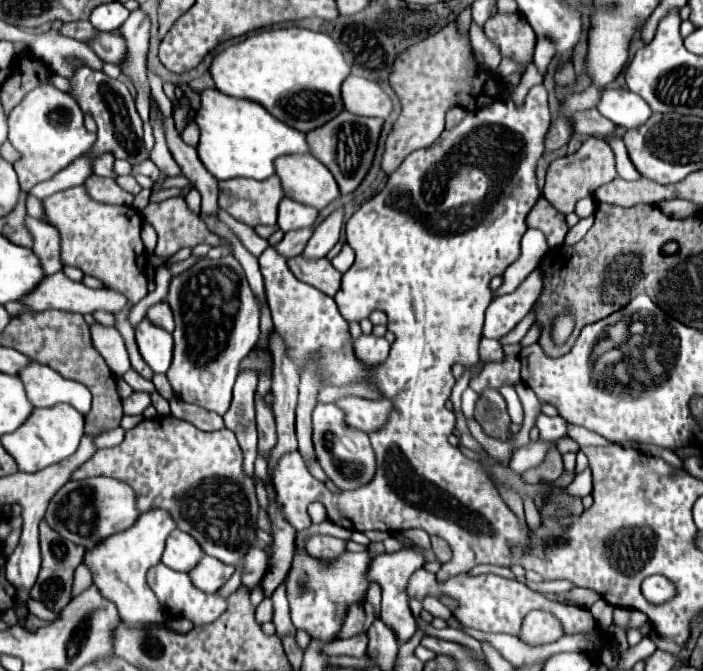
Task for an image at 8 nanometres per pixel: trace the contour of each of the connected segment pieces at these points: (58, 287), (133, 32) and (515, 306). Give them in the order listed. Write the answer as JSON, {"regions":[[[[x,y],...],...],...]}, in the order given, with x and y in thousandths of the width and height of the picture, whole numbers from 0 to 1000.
{"regions":[[[[84,404],[78,410],[70,410],[70,413],[64,413],[55,422],[58,425],[53,425],[38,443],[33,443],[33,449],[27,449],[33,455],[38,455],[44,463],[84,461],[84,463],[110,463],[115,469],[124,469],[124,466],[132,466],[138,461],[147,461],[152,466],[166,466],[175,458],[181,458],[181,446],[172,437],[158,434],[158,431],[149,431],[149,428],[147,431],[127,431],[118,422],[107,422],[98,413],[92,413],[90,404]]],[[[195,13],[183,22],[183,28],[172,37],[172,55],[181,64],[181,88],[175,94],[175,106],[192,121],[195,133],[195,165],[203,177],[212,177],[212,124],[206,112],[206,82],[212,73],[212,25]]],[[[761,401],[730,437],[701,446],[690,465],[686,501],[710,507],[721,499],[755,463],[770,428],[770,407]]]]}

